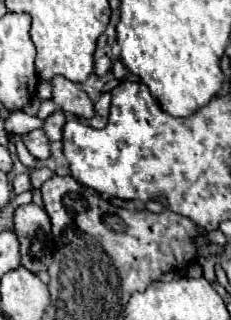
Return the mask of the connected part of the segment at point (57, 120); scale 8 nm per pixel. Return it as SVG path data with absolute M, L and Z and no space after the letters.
M54 112L48 120L46 120L46 124L44 124L44 132L46 132L46 136L48 136L48 140L50 142L58 142L60 138L62 138L62 128L64 128L64 124L66 124L66 116L64 116L64 112Z

